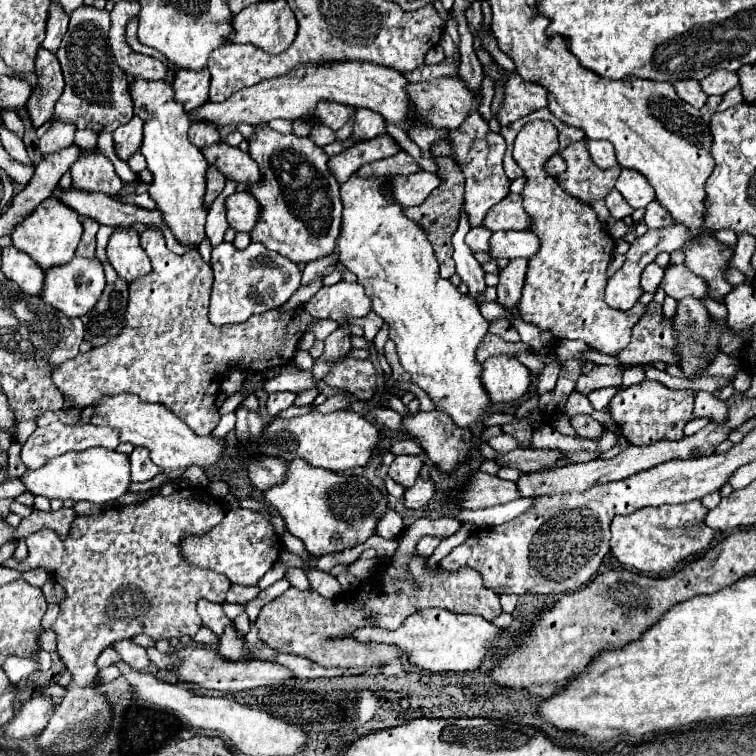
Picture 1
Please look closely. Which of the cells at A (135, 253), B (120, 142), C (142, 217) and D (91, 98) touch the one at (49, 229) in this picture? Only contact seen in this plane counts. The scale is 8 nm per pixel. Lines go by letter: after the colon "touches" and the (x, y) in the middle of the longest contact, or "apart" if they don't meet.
A: apart
B: apart
C: touches (68, 205)
D: apart

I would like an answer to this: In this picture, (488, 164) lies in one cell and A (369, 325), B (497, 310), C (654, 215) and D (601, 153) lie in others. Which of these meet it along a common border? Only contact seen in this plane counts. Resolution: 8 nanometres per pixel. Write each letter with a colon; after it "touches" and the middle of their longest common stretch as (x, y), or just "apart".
A: apart
B: apart
C: apart
D: apart

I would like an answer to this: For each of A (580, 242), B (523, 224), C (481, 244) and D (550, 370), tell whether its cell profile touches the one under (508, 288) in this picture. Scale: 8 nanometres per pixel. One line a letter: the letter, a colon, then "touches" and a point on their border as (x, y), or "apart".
A: touches (523, 285)
B: apart
C: apart
D: apart

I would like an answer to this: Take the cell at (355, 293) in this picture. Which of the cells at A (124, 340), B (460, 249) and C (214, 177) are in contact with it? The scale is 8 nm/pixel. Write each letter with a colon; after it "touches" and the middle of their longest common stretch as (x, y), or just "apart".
A: touches (308, 313)
B: apart
C: apart

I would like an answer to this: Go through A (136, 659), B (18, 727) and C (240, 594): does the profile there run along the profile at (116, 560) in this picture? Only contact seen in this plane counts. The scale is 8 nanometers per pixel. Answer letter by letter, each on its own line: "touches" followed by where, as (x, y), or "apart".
A: touches (120, 639)
B: touches (48, 719)
C: touches (227, 592)

